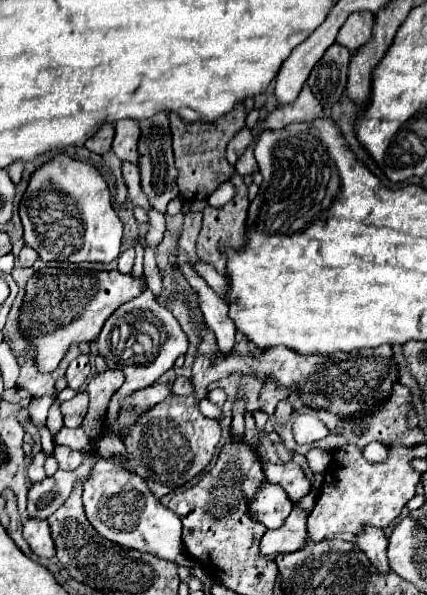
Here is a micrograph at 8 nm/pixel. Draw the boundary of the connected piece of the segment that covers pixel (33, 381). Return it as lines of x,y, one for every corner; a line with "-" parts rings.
70,346
70,350
66,352
66,356
64,356
62,362
58,364
58,368
44,374
44,372
38,372
38,370
36,370
34,356
32,356
30,352
26,352
24,356
18,358
18,364
20,364
18,388
24,388
24,390
30,392
34,398
40,398
40,396
46,396
46,394
54,394
54,382
56,382
56,378
60,378
60,376
66,374
68,364
70,364
78,354
80,354
78,346

